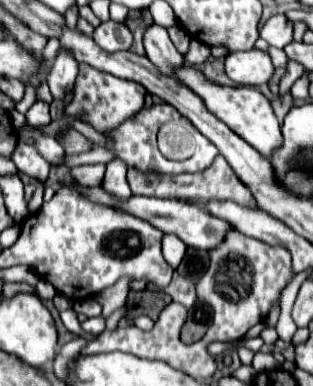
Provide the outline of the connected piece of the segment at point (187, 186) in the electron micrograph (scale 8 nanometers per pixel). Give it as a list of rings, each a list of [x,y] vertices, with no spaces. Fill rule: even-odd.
[[[217,155],[215,161],[199,173],[181,173],[181,175],[157,175],[157,173],[143,173],[137,169],[127,171],[127,183],[133,191],[133,195],[149,195],[149,197],[163,197],[163,199],[181,199],[191,201],[197,205],[209,203],[209,201],[233,201],[249,209],[257,209],[255,197],[249,191],[249,187],[233,173],[233,169],[227,165],[227,161]]]

